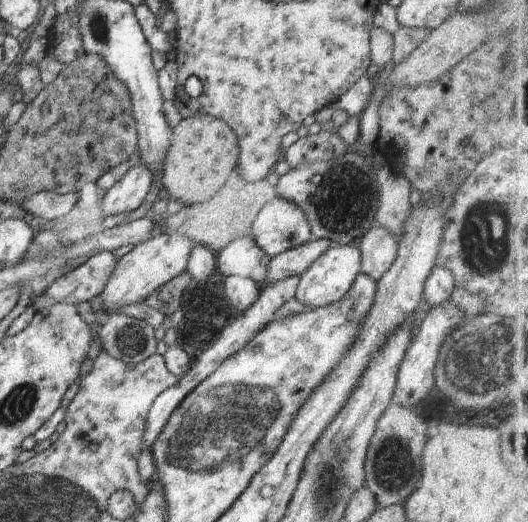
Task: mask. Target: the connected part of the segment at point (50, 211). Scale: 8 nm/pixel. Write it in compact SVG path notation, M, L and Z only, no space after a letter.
M40 191L26 200L16 202L25 214L31 214L43 220L54 220L68 214L77 203L76 193L60 195L48 191Z

